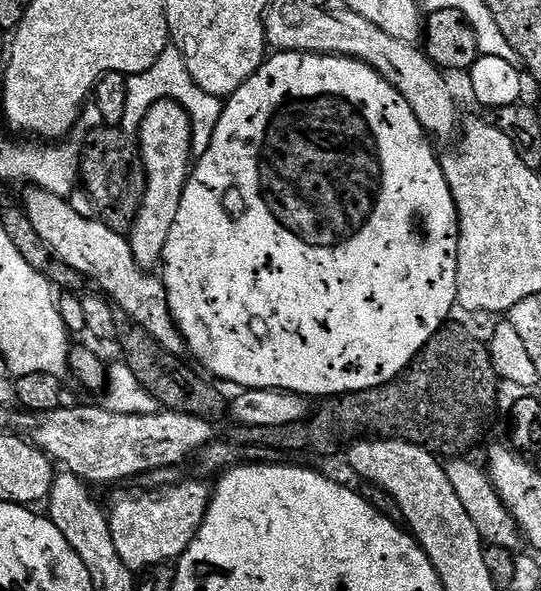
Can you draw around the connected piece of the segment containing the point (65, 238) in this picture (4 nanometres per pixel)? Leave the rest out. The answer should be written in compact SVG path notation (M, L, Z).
M27 189L24 209L28 220L32 220L32 228L40 232L40 240L47 242L60 256L63 267L75 270L95 282L97 289L104 292L105 297L125 317L134 319L134 325L142 326L168 352L179 356L187 353L186 341L182 338L170 305L166 299L166 285L161 277L154 278L149 269L136 264L136 256L132 256L130 239L125 233L108 228L97 217L85 218L78 210L69 206L67 199L60 195L52 195L47 191Z

